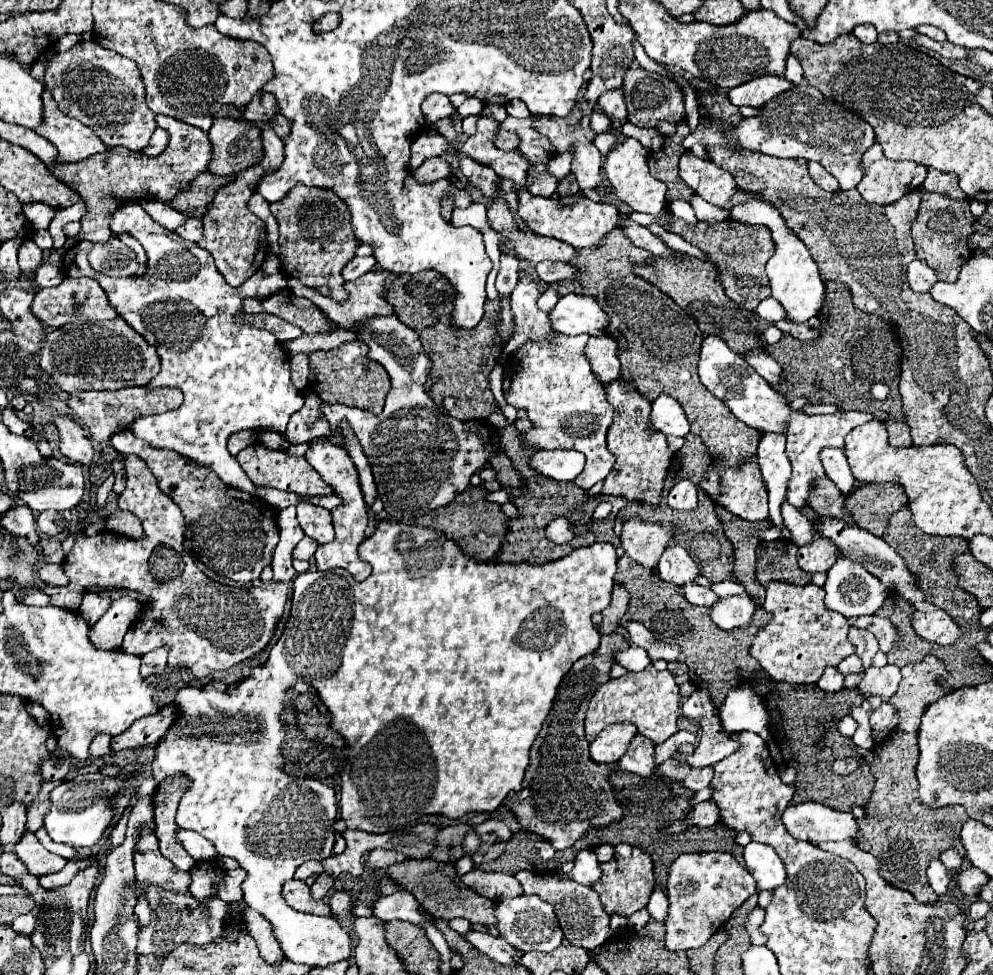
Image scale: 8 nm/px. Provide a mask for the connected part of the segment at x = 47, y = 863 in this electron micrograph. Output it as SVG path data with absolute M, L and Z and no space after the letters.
M26 831L26 839L20 839L20 843L16 845L16 853L26 861L30 873L36 873L38 877L58 873L66 865L66 859L44 849L44 845L36 839L36 833L32 831Z

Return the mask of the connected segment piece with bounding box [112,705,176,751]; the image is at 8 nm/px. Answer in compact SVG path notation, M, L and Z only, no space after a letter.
M164 705L156 715L148 715L144 719L138 719L116 735L112 739L112 751L122 751L122 749L140 749L146 745L154 745L160 737L164 737L166 729L172 725L176 717L174 705Z

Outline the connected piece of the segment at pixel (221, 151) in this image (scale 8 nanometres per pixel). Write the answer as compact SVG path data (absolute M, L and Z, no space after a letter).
M216 119L208 131L214 159L208 171L216 175L234 175L256 165L264 155L262 129L244 119Z

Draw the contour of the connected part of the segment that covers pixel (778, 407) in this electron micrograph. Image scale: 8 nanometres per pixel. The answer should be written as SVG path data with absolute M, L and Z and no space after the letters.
M706 337L700 349L698 361L700 381L708 391L712 391L718 399L722 399L730 411L748 427L758 429L760 433L784 433L786 435L786 455L792 463L792 475L788 479L788 501L794 507L808 505L808 495L818 477L824 477L824 467L820 461L820 451L826 447L844 449L844 437L854 427L872 419L870 413L860 411L842 411L836 415L806 415L802 411L794 411L786 397L776 393L748 363L742 355L734 353L720 337Z

